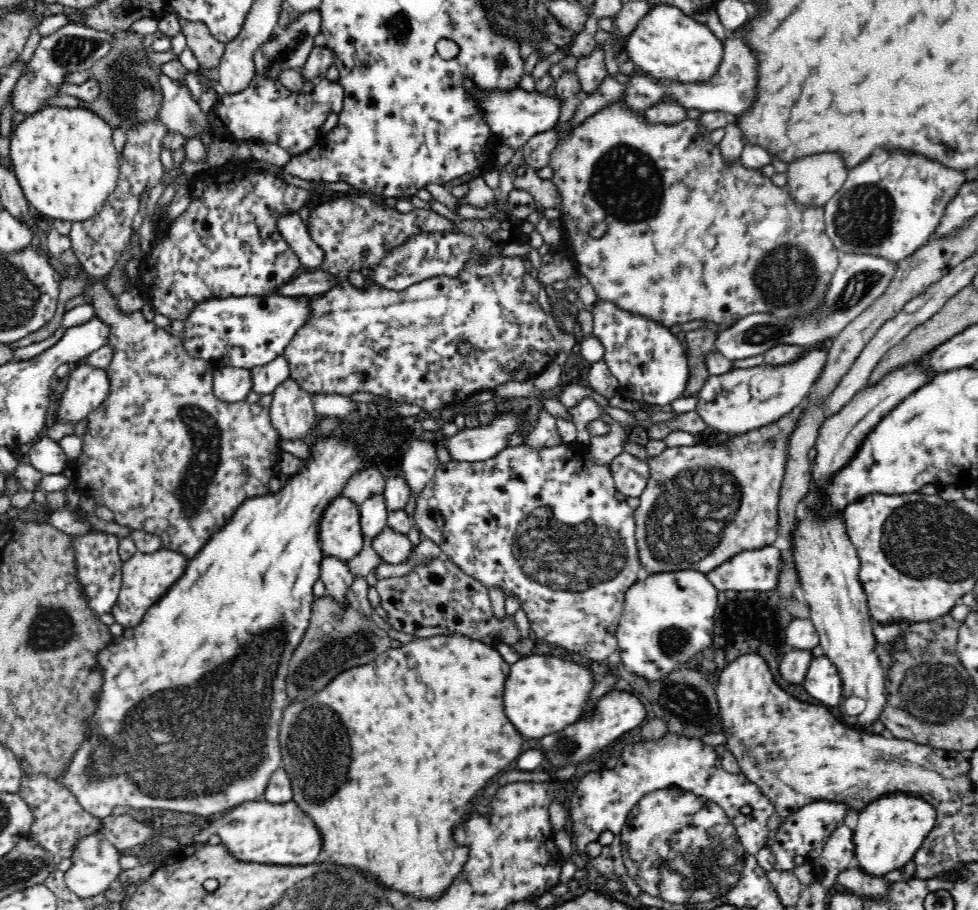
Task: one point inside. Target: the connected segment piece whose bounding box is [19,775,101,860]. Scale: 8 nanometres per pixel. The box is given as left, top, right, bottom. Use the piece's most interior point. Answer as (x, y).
(59, 821)

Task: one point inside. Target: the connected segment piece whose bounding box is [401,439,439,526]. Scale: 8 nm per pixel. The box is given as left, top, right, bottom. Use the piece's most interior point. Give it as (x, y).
(420, 461)

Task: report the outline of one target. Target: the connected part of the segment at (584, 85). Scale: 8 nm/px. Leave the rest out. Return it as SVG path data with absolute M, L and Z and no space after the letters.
M600 44L586 57L578 58L575 73L577 74L582 94L589 95L600 86L606 78L607 71L604 64L604 51Z

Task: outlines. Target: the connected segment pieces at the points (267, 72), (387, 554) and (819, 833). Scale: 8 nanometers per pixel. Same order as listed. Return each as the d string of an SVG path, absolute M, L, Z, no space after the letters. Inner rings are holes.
M310 10L310 12L298 12L295 19L285 28L277 29L276 36L266 40L253 52L253 61L255 62L255 71L264 77L278 79L282 70L288 68L300 68L305 65L311 50L314 46L314 36L321 31L321 14L319 10Z
M386 525L372 540L373 549L378 553L382 562L400 564L407 560L413 547L408 537Z
M818 800L802 806L800 810L790 814L786 822L782 823L774 836L774 844L770 847L776 857L774 872L795 869L810 865L822 852L830 834L843 824L849 814L849 806L843 802Z

